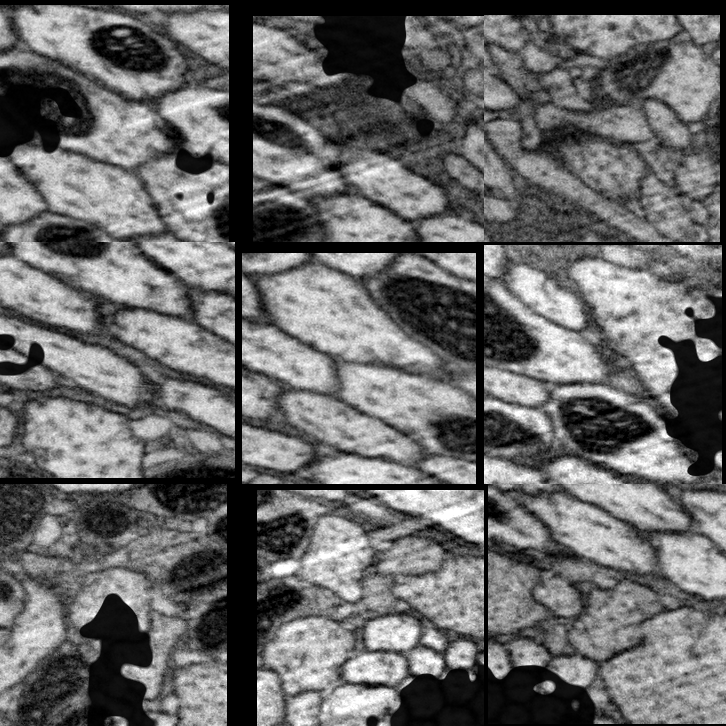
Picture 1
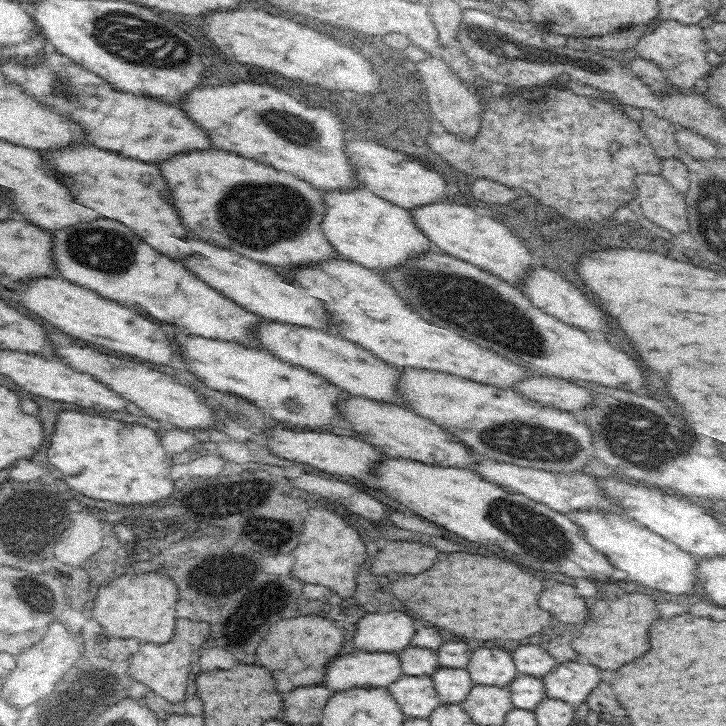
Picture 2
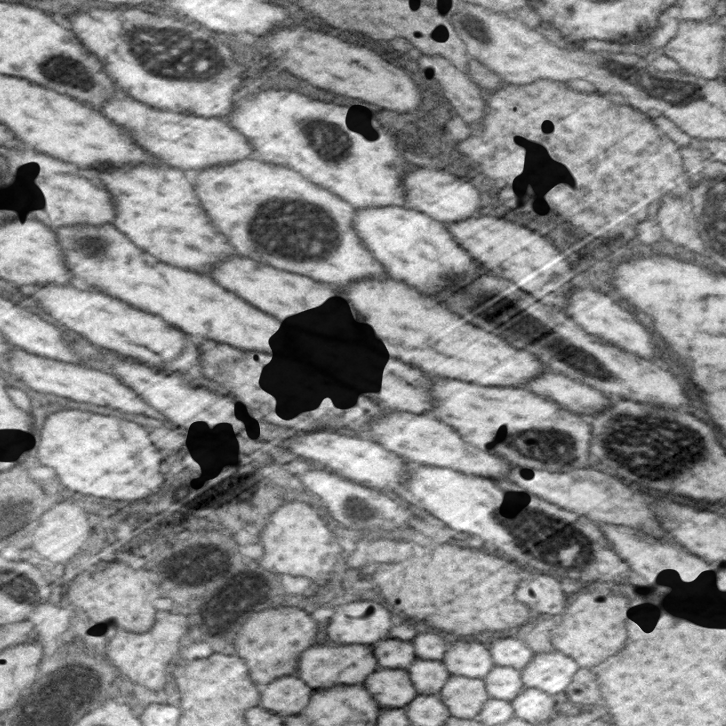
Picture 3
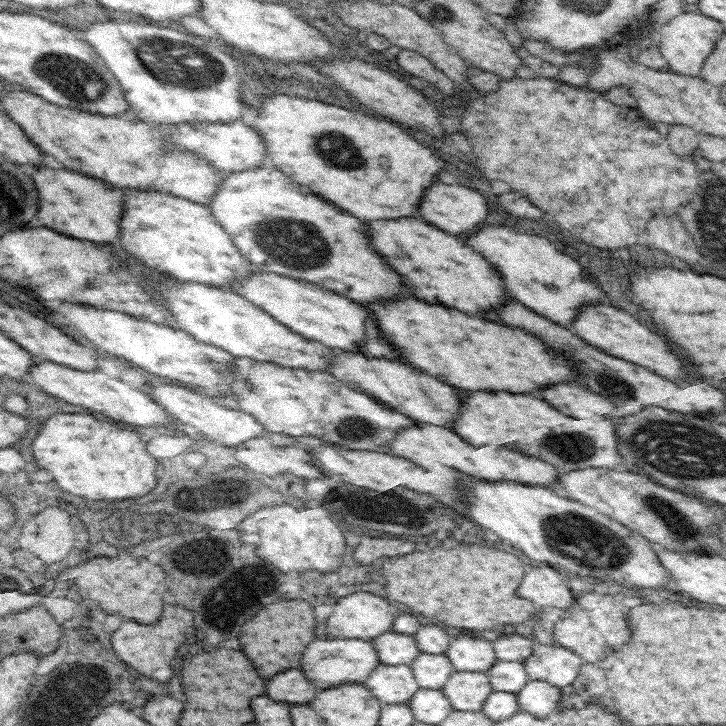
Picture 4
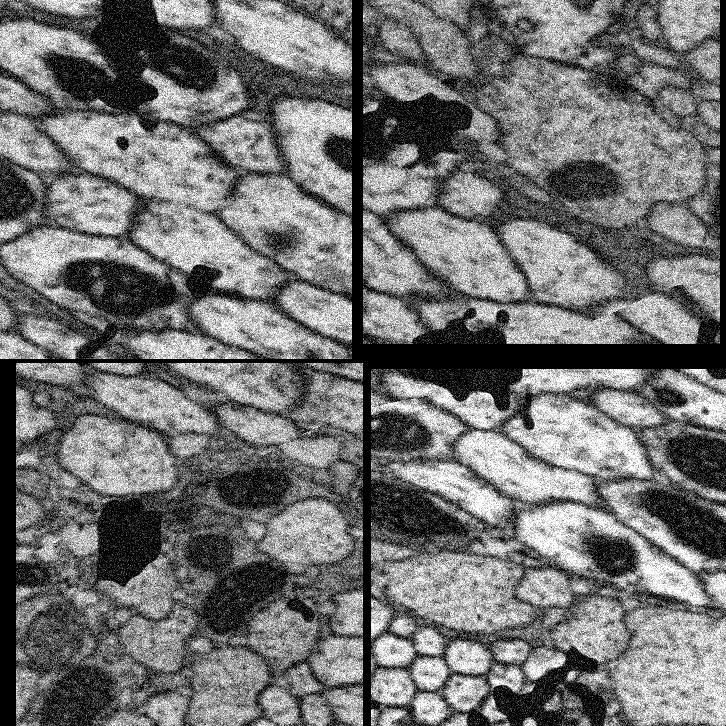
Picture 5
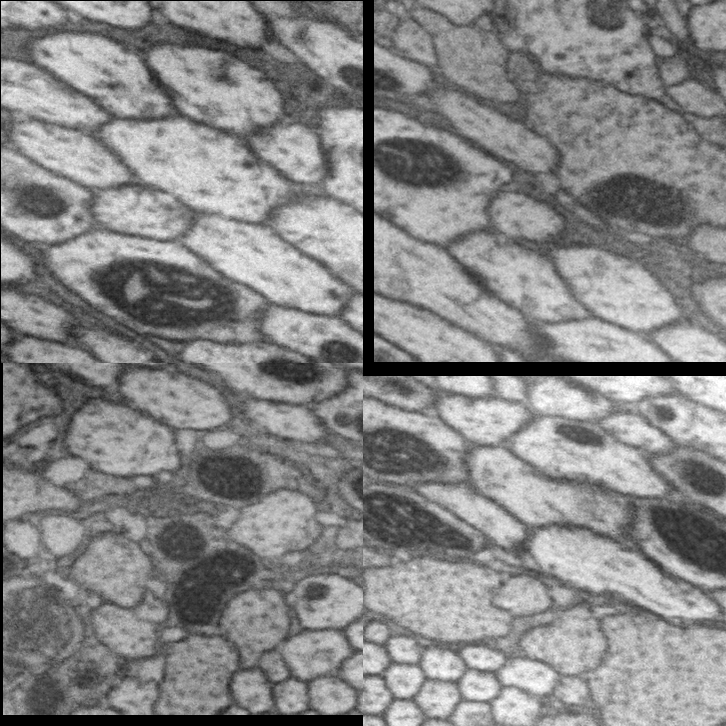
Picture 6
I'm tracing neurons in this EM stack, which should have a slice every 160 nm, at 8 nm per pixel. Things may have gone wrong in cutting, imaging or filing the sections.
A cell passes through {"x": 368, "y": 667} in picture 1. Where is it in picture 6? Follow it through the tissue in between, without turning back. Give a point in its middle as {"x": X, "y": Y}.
{"x": 315, "y": 654}

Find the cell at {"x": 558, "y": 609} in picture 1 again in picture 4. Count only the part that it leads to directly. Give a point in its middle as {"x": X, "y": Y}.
{"x": 548, "y": 587}

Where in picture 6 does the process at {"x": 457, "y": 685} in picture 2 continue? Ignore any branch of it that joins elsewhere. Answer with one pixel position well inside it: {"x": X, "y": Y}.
{"x": 406, "y": 681}

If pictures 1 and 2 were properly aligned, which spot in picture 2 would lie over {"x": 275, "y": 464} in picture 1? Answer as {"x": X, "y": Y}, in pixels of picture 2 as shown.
{"x": 299, "y": 459}

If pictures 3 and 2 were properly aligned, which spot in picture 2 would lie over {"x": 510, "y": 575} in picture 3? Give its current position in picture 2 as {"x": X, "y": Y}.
{"x": 526, "y": 581}

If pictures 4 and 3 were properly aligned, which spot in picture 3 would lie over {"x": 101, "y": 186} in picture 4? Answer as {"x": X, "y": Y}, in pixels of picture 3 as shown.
{"x": 112, "y": 183}

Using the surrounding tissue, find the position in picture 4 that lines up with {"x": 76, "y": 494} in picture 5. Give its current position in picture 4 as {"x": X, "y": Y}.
{"x": 60, "y": 493}

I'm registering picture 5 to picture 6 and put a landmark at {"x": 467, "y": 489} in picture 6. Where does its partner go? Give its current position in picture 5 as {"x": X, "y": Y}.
{"x": 484, "y": 479}

